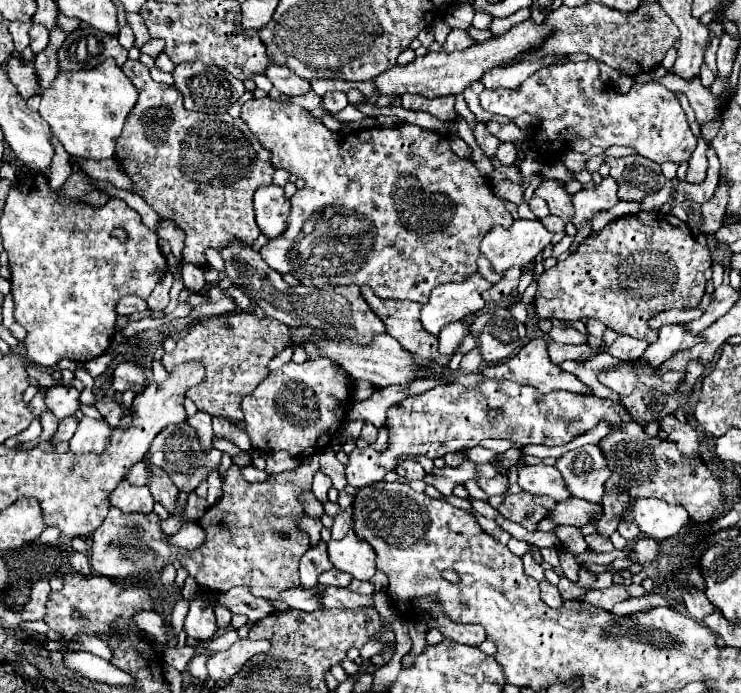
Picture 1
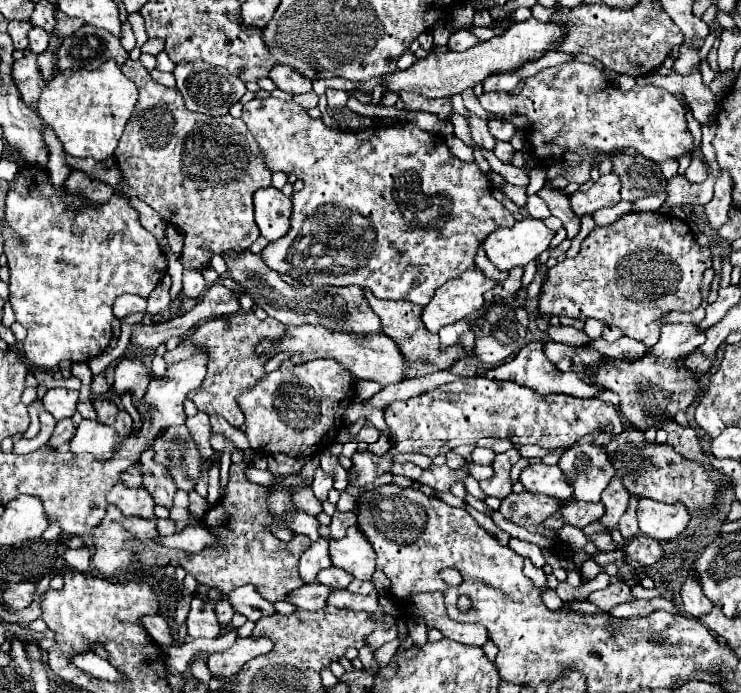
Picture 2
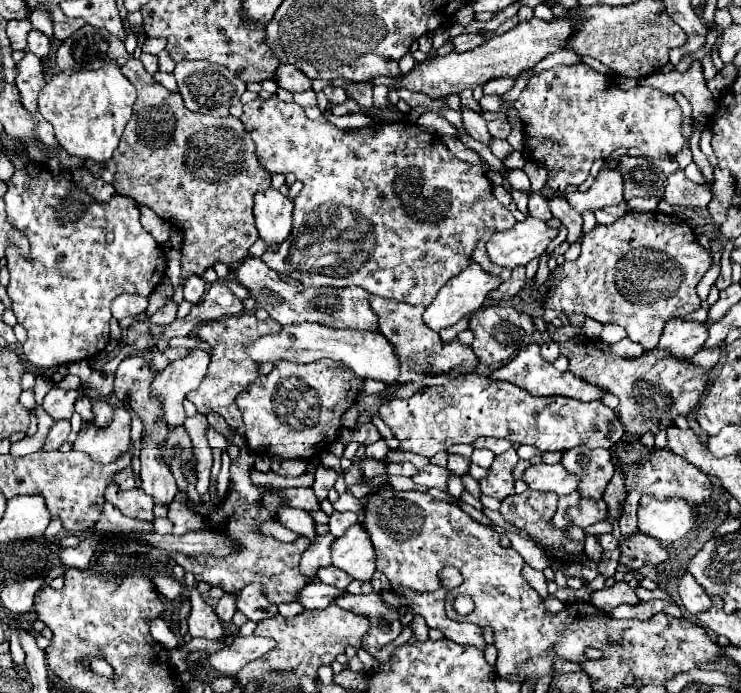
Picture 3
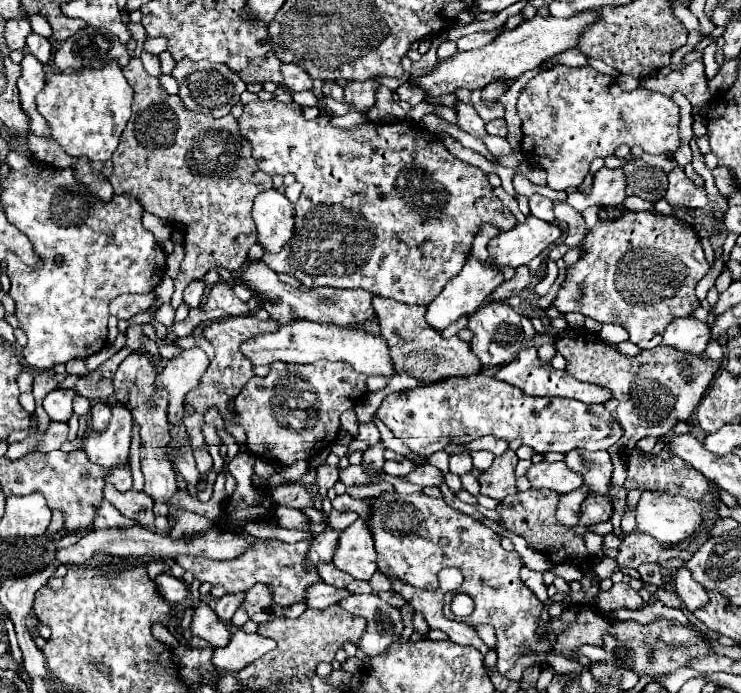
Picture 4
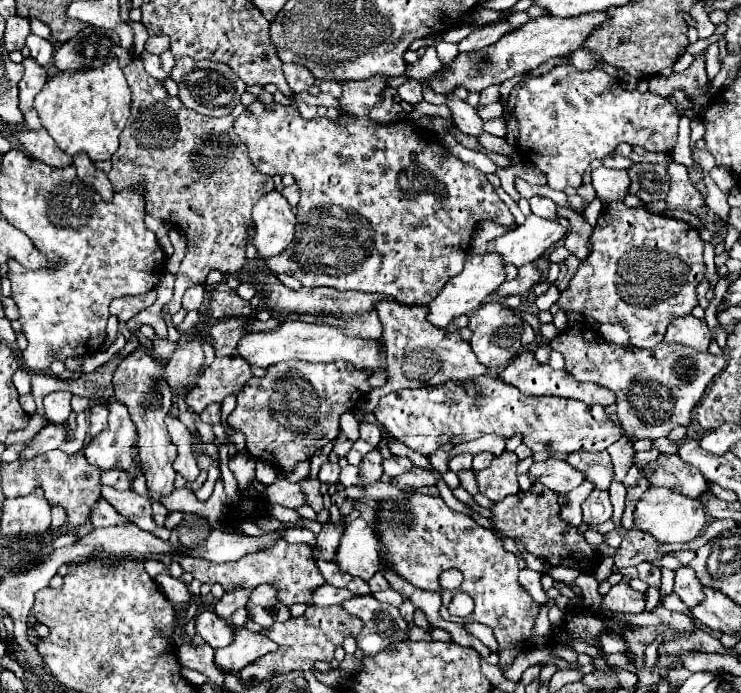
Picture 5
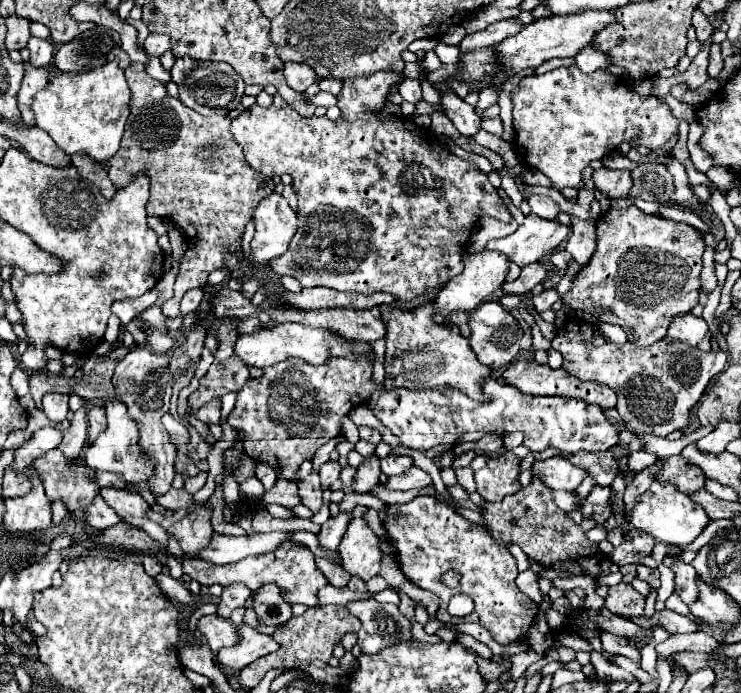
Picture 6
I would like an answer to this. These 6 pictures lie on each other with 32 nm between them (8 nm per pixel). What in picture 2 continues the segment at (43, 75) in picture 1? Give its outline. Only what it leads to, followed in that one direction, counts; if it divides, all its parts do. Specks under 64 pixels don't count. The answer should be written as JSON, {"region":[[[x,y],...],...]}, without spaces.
{"region":[[[48,46],[48,52],[44,52],[44,54],[40,54],[40,56],[38,56],[40,72],[42,72],[42,76],[44,76],[44,80],[46,80],[46,82],[54,76],[54,60],[56,60],[54,52],[56,52],[56,50],[54,50],[54,46]]]}

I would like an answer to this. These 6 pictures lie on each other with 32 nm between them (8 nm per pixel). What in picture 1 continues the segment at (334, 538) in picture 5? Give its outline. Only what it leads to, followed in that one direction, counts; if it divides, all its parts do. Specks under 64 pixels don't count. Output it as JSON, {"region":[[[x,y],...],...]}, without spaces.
{"region":[[[320,540],[316,546],[312,546],[300,560],[300,580],[304,588],[310,588],[318,582],[318,576],[324,570],[330,570],[332,562],[328,560],[326,552],[326,542]]]}

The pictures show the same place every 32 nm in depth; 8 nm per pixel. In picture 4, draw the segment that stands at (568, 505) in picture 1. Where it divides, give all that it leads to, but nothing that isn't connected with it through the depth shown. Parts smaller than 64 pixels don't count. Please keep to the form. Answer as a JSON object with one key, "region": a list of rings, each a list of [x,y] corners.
{"region":[[[592,494],[582,502],[582,526],[592,526],[598,522],[608,522],[612,516],[612,502],[608,494]]]}

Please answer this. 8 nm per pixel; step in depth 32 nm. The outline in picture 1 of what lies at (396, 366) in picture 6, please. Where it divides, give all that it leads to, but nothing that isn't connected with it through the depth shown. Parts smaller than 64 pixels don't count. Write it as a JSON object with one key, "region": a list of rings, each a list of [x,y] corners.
{"region":[[[362,286],[362,296],[368,302],[368,306],[372,308],[372,312],[384,322],[386,332],[396,338],[400,342],[402,348],[406,348],[406,352],[412,352],[412,356],[416,356],[416,360],[420,360],[420,364],[428,366],[428,364],[440,364],[440,366],[448,366],[452,356],[442,356],[438,352],[438,336],[430,336],[430,332],[424,330],[424,326],[420,324],[420,304],[416,302],[406,302],[406,300],[382,300],[378,298],[370,288]]]}

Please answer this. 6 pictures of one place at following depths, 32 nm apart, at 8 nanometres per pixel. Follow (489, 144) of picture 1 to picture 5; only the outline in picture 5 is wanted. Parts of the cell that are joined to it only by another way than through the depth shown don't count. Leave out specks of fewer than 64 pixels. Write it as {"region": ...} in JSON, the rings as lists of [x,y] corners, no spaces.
{"region":[[[450,92],[446,98],[448,98],[446,106],[450,108],[454,126],[456,126],[460,132],[464,132],[464,134],[478,136],[478,134],[482,132],[482,118],[478,116],[478,112],[476,112],[468,102],[456,98],[452,92]]]}

